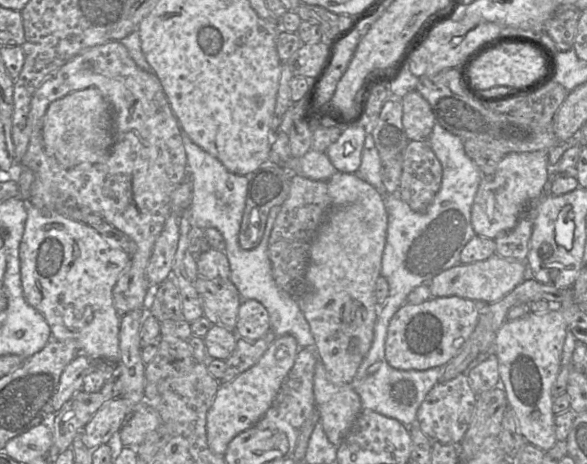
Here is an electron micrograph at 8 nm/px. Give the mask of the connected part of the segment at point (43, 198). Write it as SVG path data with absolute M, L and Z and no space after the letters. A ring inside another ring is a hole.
M109 41L76 55L66 64L44 79L34 92L29 110L30 139L21 164L34 173L29 203L42 211L59 213L67 202L75 202L99 214L106 222L129 236L137 245L126 271L113 288L113 304L117 314L125 314L143 307L149 290L146 268L156 240L171 213L171 195L188 176L187 156L182 140L181 127L170 107L162 85L154 73L142 70L131 58L121 41ZM97 88L111 107L113 144L109 157L102 163L82 163L66 169L44 147L42 127L49 105L69 93Z

